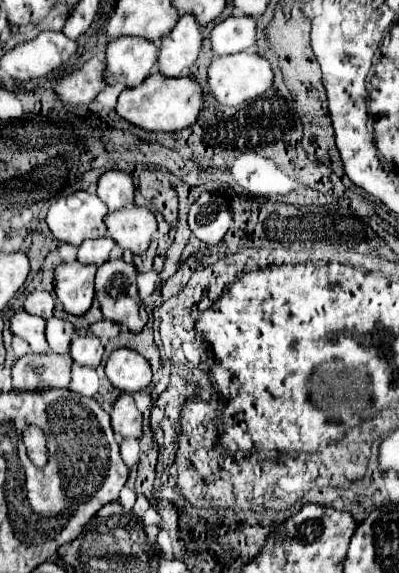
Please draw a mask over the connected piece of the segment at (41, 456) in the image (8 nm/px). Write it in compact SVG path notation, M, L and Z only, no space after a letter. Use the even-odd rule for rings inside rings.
M27 427L23 433L25 447L29 451L31 461L37 467L43 467L47 463L47 451L45 451L45 435L37 427Z

